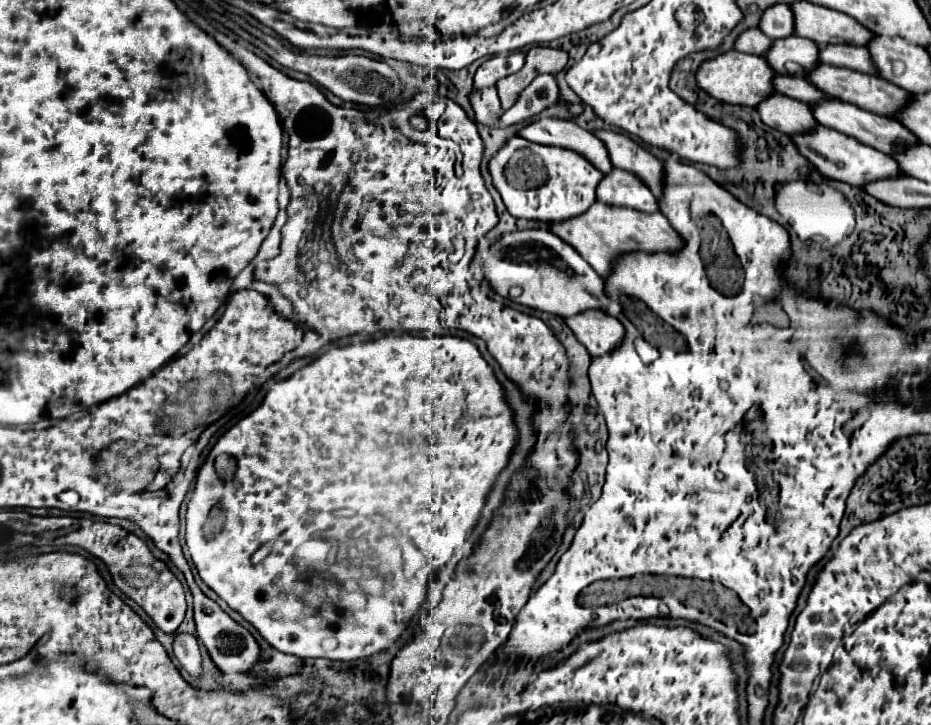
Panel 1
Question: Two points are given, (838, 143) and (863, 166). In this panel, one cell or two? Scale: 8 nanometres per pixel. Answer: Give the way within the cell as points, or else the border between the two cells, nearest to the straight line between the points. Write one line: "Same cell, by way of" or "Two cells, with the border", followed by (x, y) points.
Same cell, by way of (854, 164)

